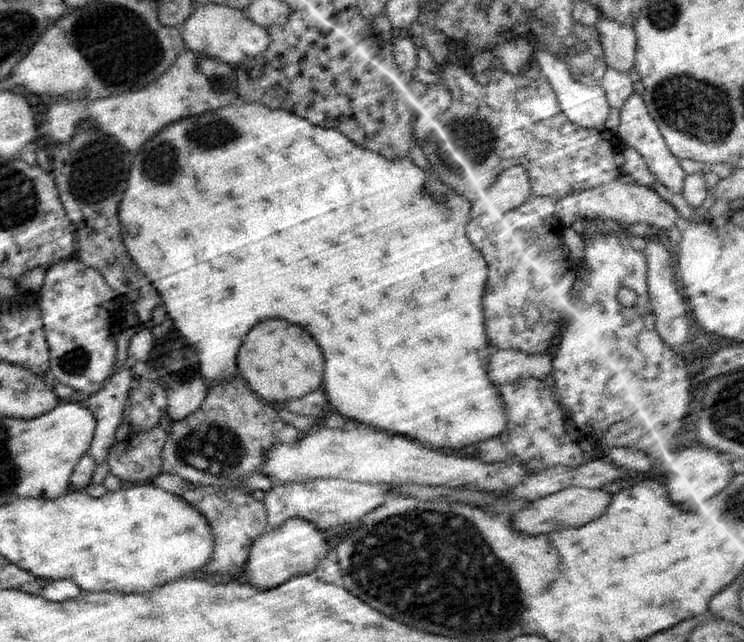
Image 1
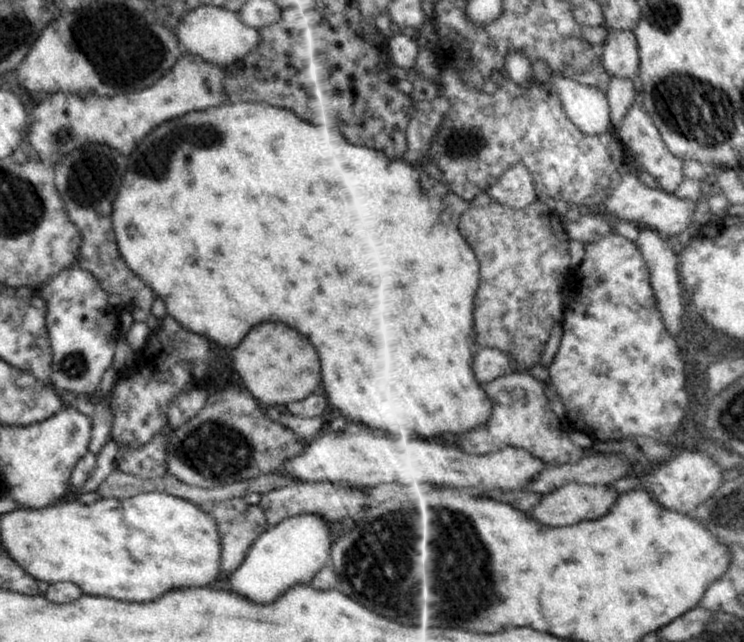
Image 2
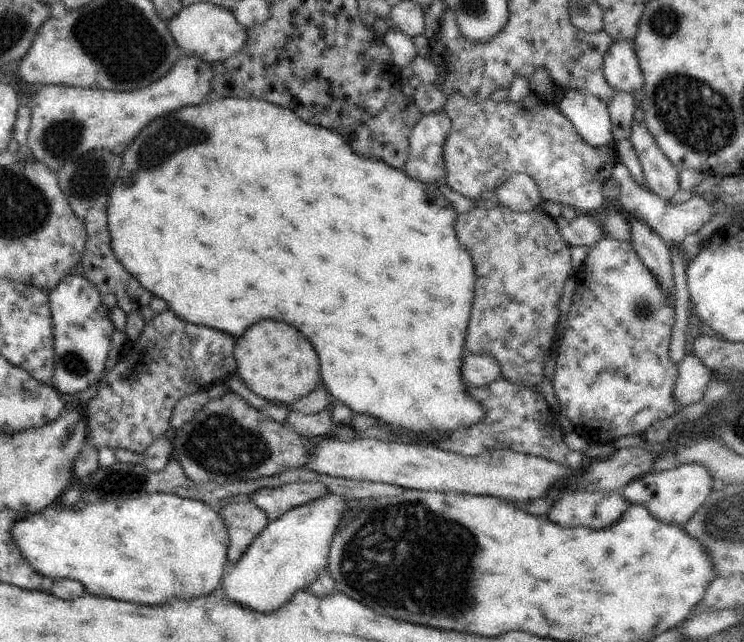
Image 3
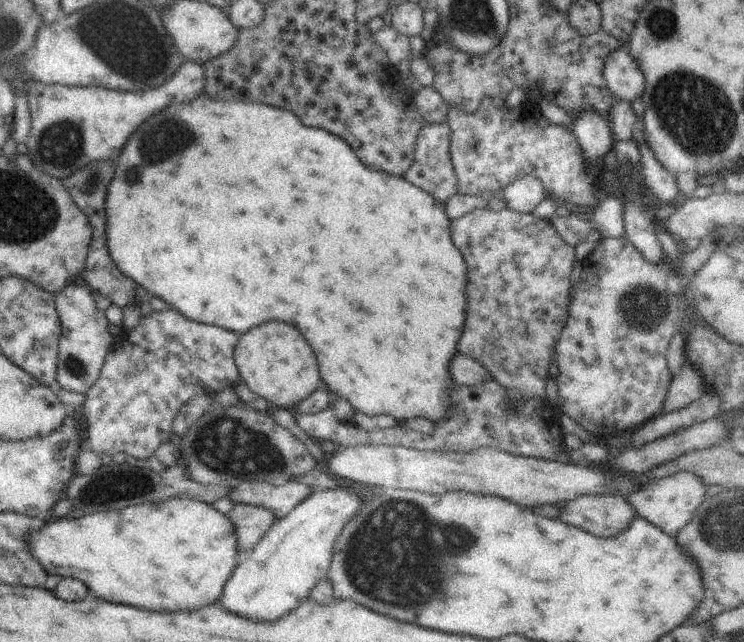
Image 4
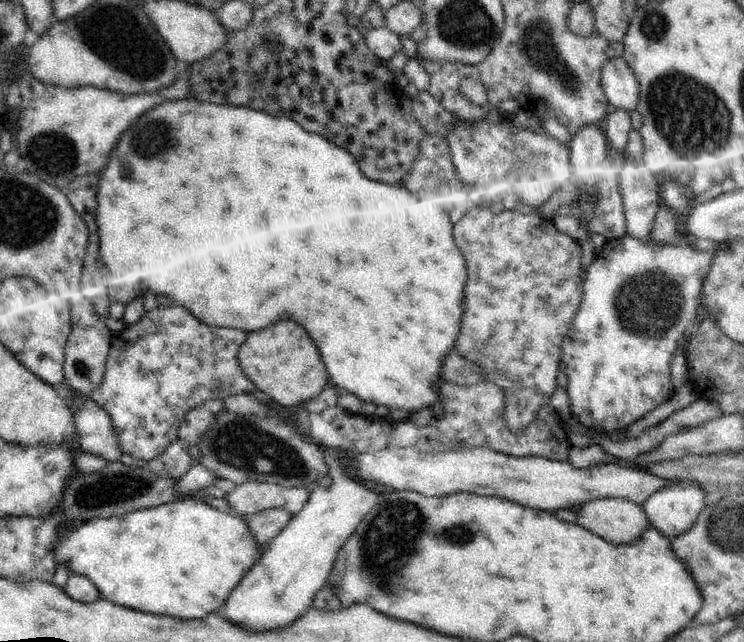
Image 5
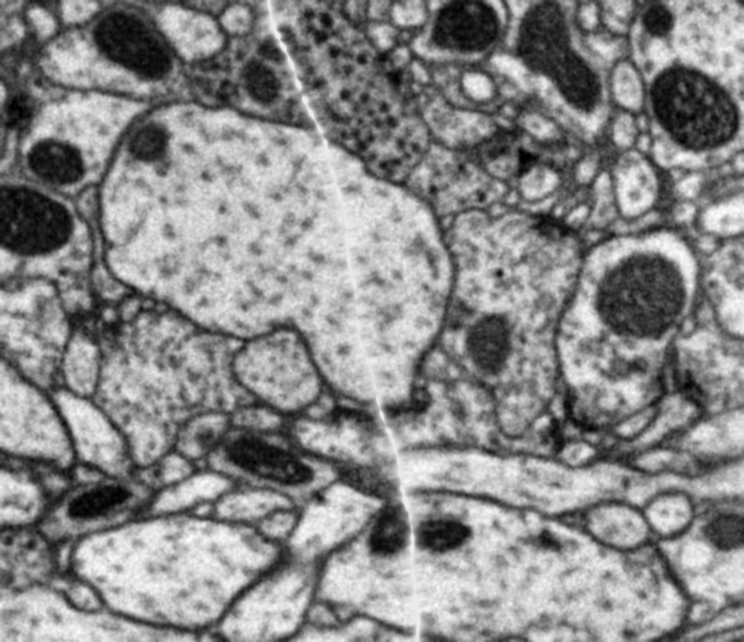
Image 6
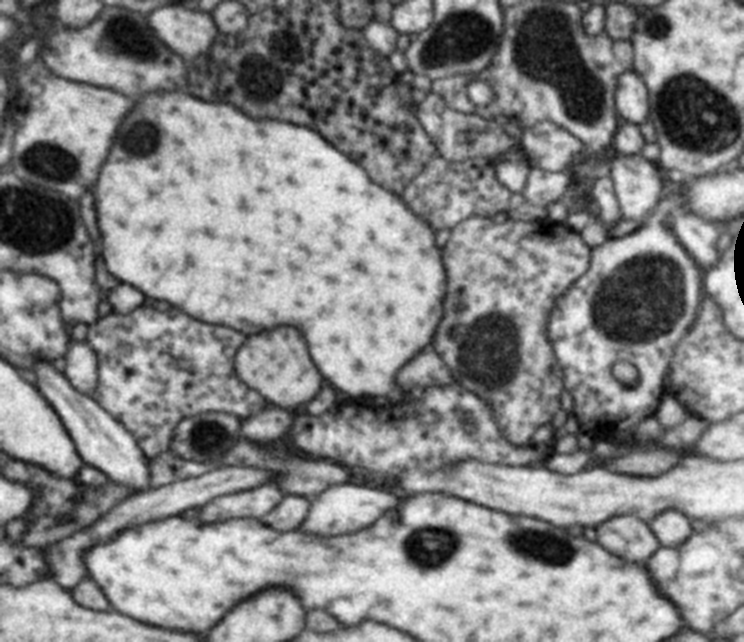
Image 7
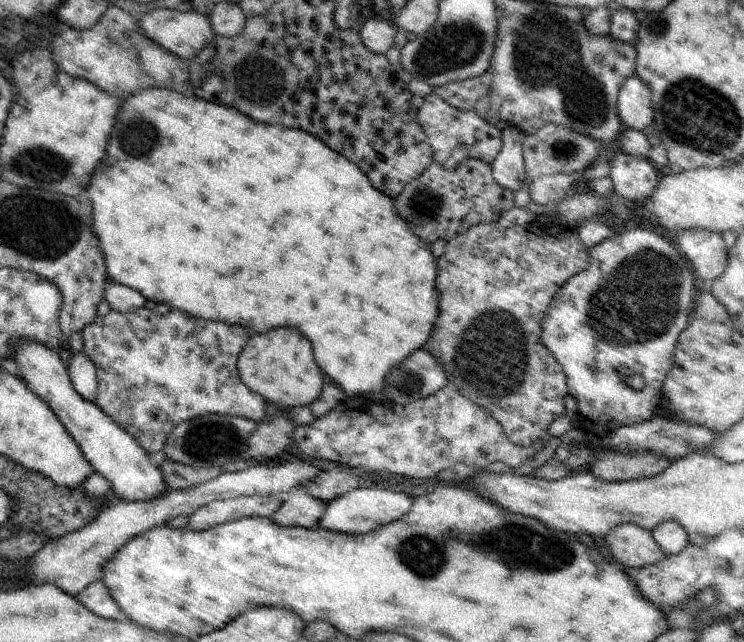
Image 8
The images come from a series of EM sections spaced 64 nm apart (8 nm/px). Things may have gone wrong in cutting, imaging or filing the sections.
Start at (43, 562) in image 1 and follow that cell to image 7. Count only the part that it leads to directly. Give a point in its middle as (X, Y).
(464, 578)

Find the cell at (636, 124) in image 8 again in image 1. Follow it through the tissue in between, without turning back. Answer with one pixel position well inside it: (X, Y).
(619, 42)

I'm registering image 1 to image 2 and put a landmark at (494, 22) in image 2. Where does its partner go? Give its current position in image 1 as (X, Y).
(493, 23)

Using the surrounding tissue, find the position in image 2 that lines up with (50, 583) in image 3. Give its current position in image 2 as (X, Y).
(51, 587)

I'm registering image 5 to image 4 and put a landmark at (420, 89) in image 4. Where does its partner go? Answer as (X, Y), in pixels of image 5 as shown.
(415, 90)

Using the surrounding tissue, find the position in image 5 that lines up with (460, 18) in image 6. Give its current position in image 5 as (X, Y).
(456, 24)

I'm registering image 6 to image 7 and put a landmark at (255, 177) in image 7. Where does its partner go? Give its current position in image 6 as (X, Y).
(256, 182)

